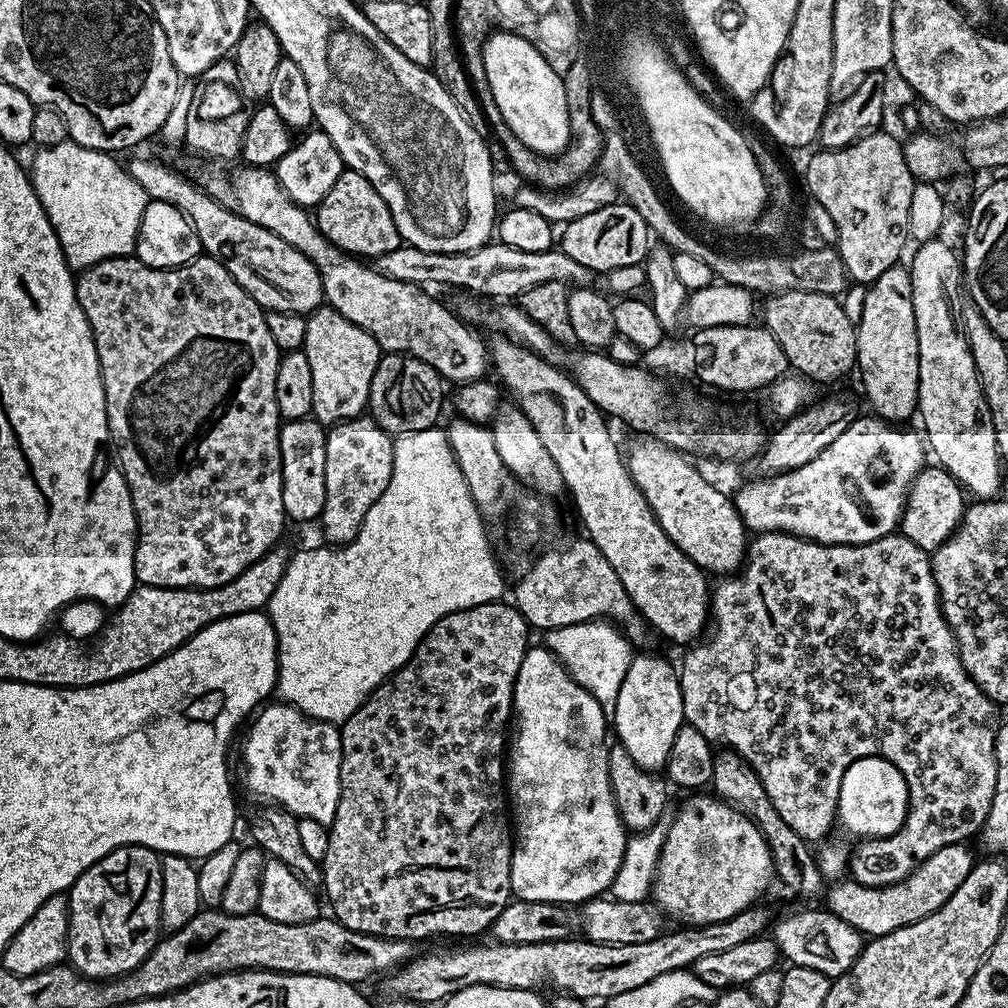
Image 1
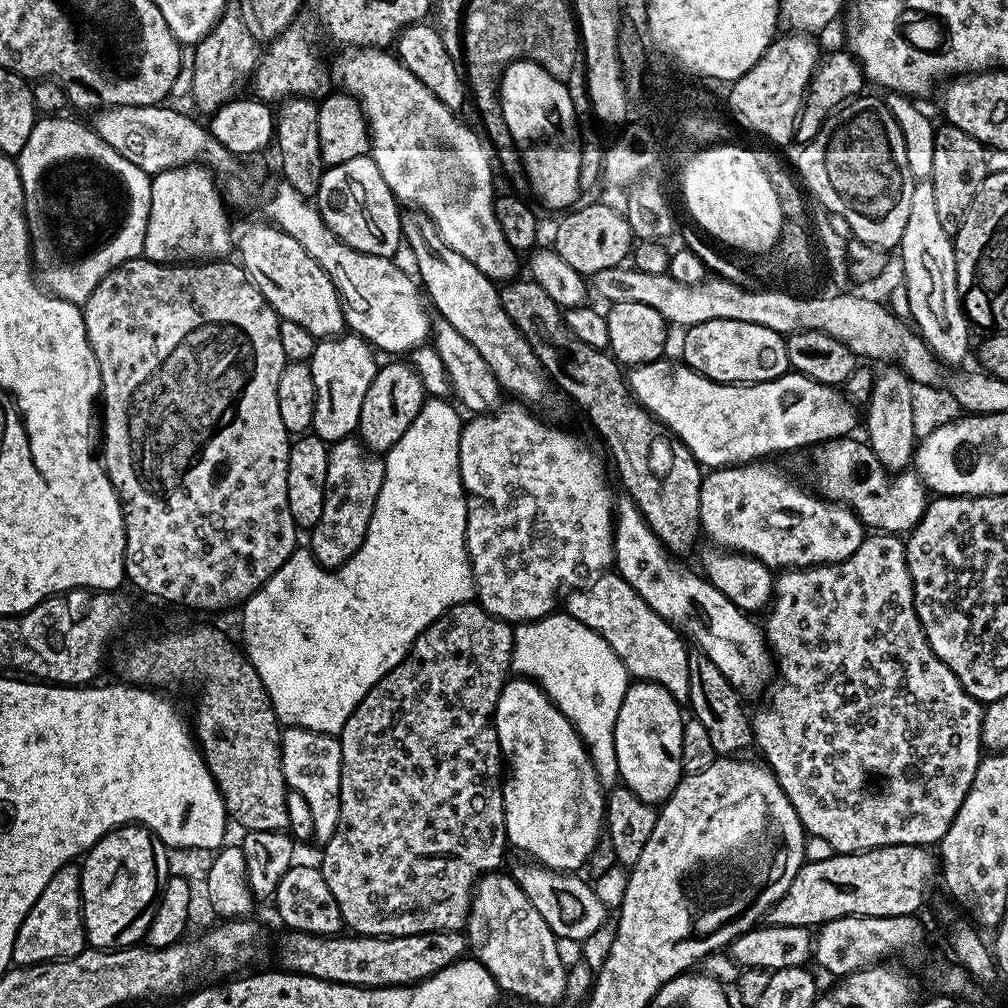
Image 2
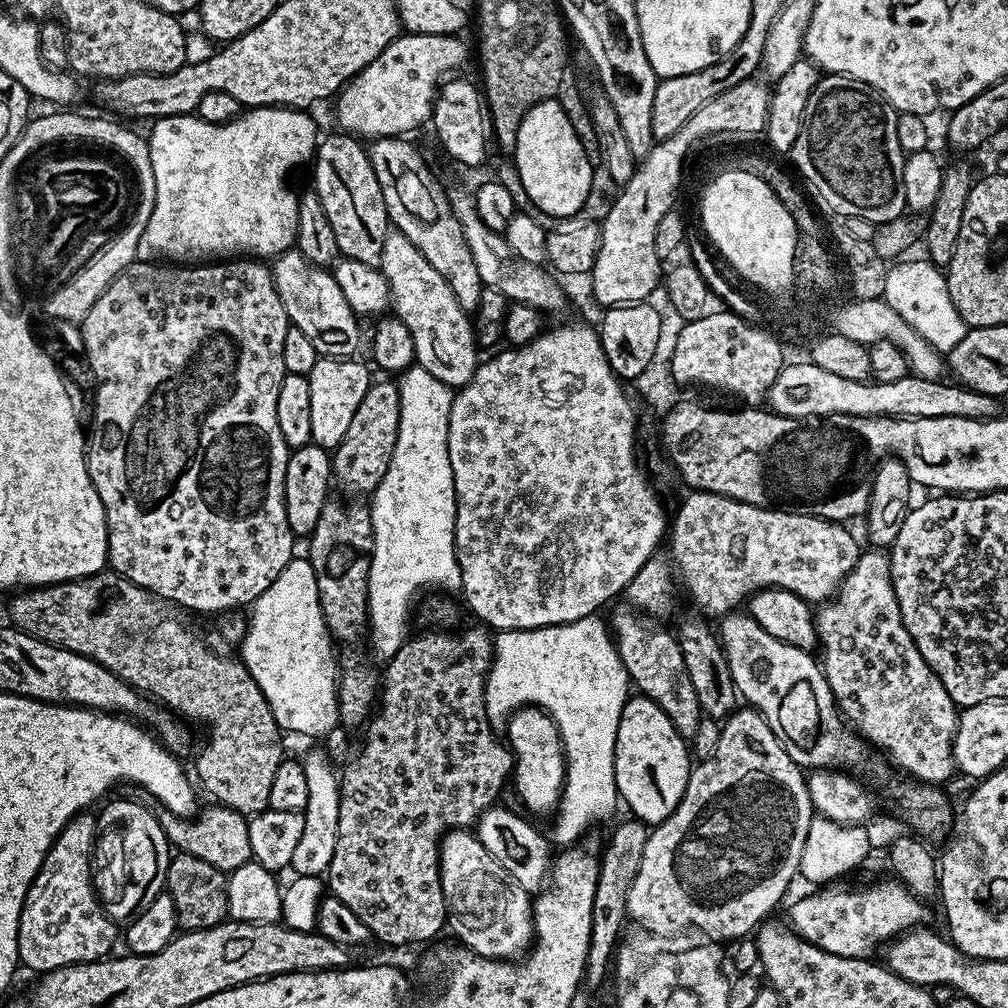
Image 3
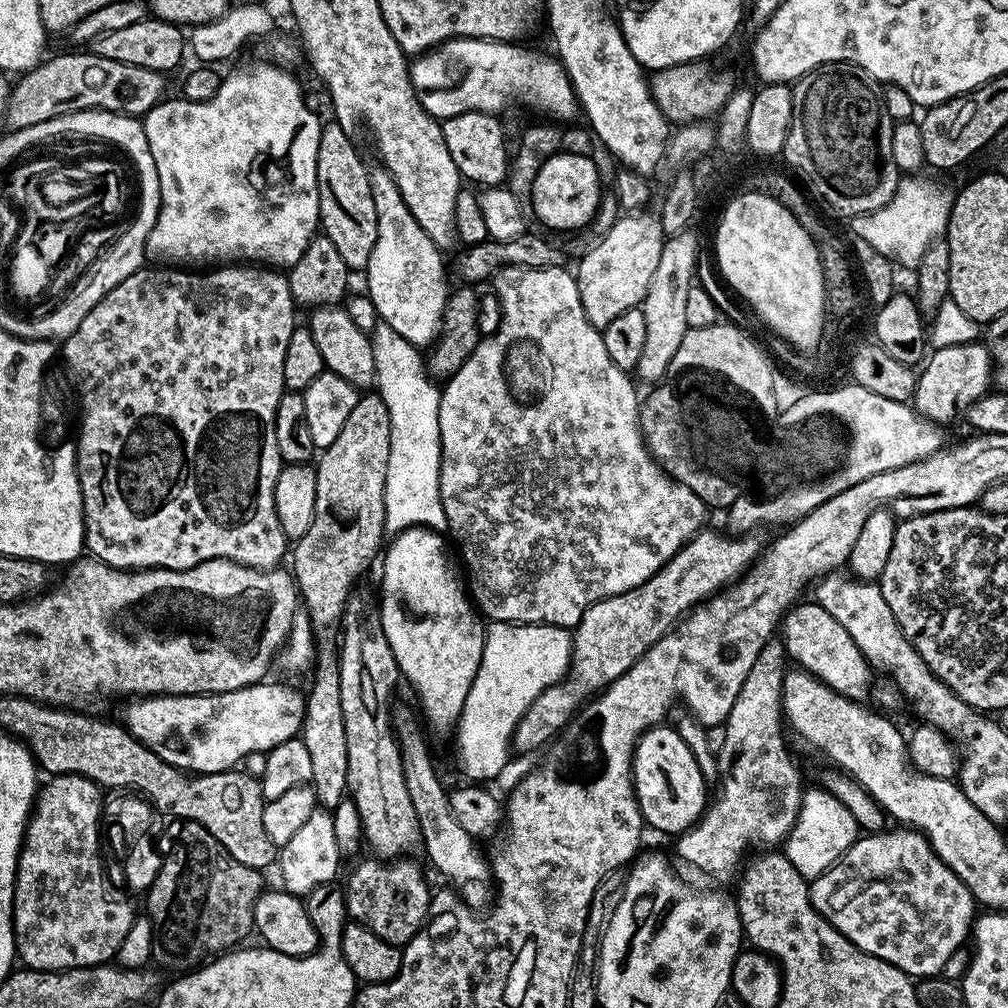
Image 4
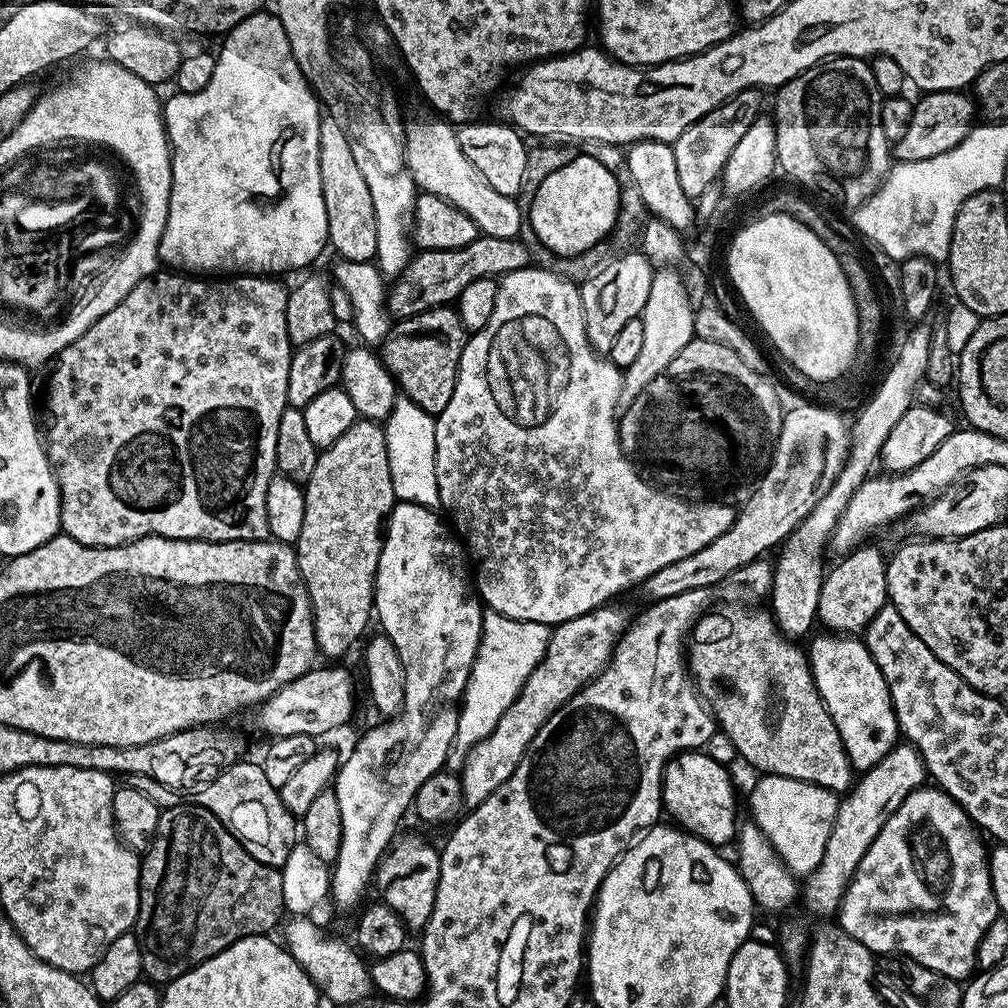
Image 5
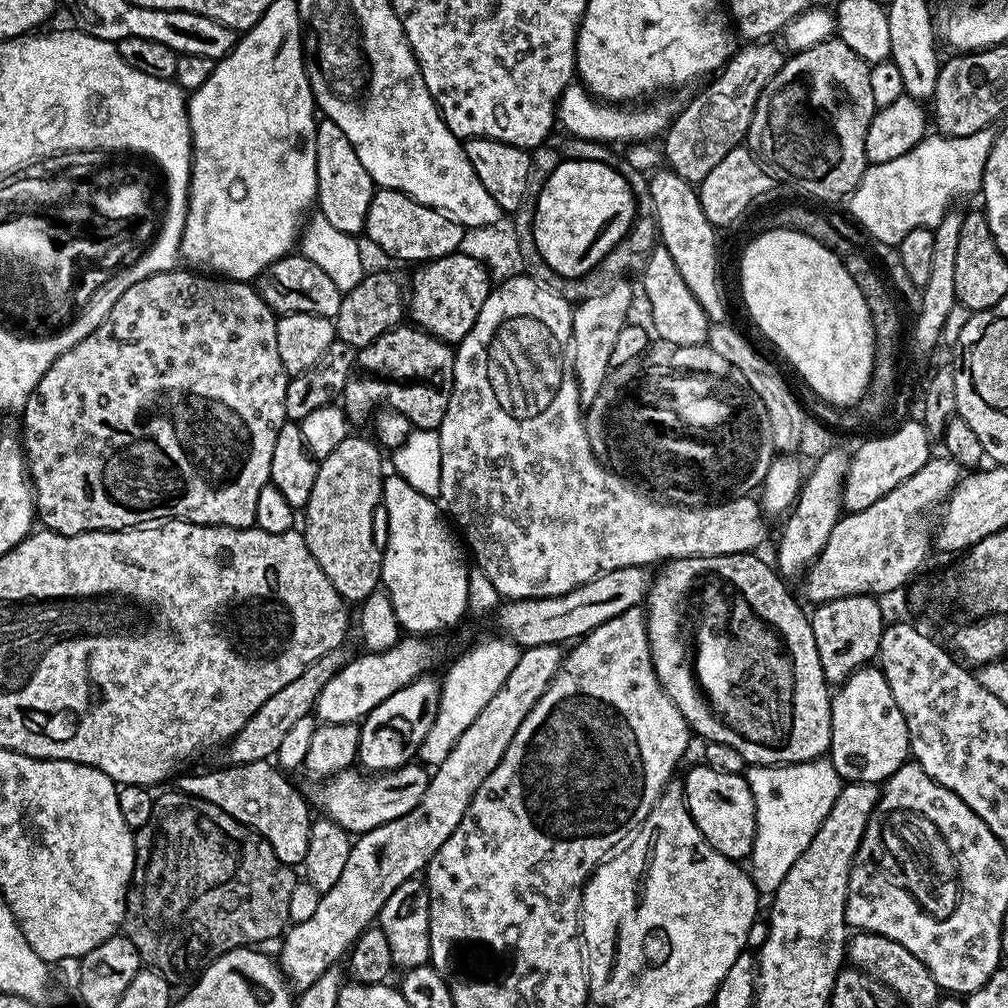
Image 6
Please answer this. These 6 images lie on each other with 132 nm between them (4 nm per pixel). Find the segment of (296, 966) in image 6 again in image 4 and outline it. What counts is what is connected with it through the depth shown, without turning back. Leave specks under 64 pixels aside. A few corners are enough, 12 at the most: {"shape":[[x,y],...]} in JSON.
{"shape":[[697,532],[637,588],[588,607],[568,675],[512,735],[536,752],[696,605],[759,535]]}

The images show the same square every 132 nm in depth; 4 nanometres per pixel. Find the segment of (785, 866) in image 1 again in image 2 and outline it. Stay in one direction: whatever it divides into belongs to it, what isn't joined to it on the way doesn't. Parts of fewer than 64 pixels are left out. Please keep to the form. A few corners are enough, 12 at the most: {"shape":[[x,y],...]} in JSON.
{"shape":[[702,654],[689,655],[687,707],[717,757],[752,748],[741,693]]}

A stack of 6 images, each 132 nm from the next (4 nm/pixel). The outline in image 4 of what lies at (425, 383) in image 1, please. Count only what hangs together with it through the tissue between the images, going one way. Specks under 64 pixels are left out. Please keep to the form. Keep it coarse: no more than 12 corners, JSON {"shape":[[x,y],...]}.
{"shape":[[361,395],[315,461],[290,571],[316,677],[298,736],[319,807],[349,795],[338,629],[386,540],[390,410]]}

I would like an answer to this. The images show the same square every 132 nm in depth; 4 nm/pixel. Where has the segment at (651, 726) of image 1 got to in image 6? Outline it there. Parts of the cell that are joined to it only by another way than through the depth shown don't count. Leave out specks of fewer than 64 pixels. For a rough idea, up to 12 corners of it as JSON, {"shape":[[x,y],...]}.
{"shape":[[709,766],[682,779],[698,830],[727,860],[755,842],[743,775]]}

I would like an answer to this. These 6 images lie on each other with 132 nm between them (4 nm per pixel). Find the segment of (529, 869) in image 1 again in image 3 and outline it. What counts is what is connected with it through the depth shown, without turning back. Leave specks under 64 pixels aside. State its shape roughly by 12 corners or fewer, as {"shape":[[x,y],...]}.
{"shape":[[526,707],[506,721],[520,800],[557,807],[566,757],[556,723]]}

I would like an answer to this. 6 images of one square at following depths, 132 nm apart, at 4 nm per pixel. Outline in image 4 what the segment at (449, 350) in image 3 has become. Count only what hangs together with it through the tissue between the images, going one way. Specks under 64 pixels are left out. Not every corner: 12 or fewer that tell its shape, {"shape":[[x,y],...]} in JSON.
{"shape":[[387,168],[368,177],[378,238],[366,269],[377,317],[431,345],[450,287],[441,249]]}

